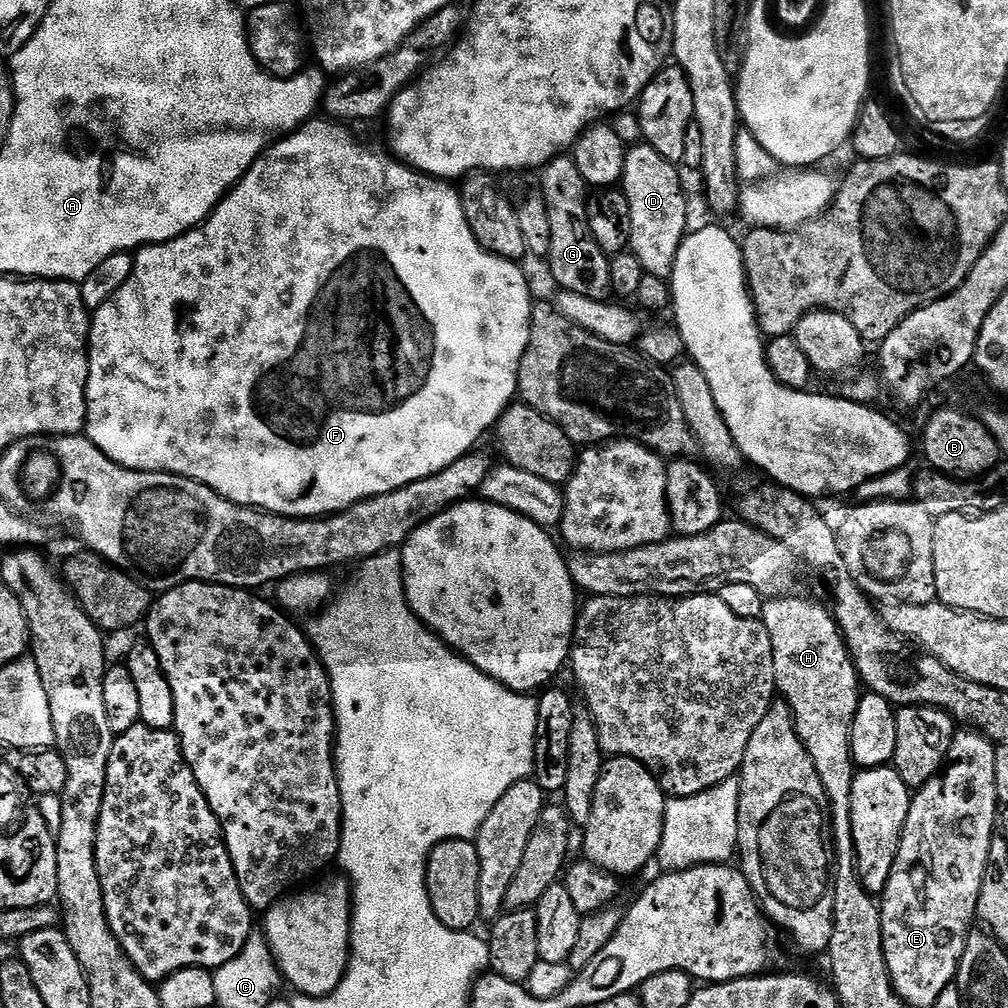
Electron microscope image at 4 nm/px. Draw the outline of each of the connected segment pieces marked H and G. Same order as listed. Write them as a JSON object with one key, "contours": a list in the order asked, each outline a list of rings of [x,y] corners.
{"contours":[[[[783,596],[767,599],[762,605],[760,615],[760,621],[770,635],[776,692],[783,695],[783,701],[792,711],[796,733],[819,775],[827,805],[830,808],[832,806],[846,810],[852,805],[853,778],[856,773],[850,750],[850,734],[857,702],[862,695],[862,690],[859,690],[862,688],[859,671],[827,607],[825,609],[818,603],[800,596]]],[[[561,154],[545,164],[538,176],[546,198],[546,214],[550,214],[550,250],[546,257],[552,276],[563,291],[582,294],[582,298],[601,299],[612,287],[608,253],[592,237],[588,221],[589,189],[571,155]]]]}

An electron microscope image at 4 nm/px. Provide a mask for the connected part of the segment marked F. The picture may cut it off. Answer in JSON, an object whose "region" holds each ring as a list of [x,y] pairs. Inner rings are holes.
{"region":[[[313,118],[313,119],[311,119],[311,120],[309,120],[309,121],[308,121],[308,123],[306,123],[306,124],[301,124],[301,125],[300,125],[300,127],[299,127],[299,128],[297,128],[297,129],[296,129],[296,131],[295,131],[295,132],[293,132],[293,133],[291,133],[291,134],[288,134],[288,135],[285,135],[285,136],[284,136],[284,137],[283,137],[283,138],[280,138],[280,139],[277,139],[277,140],[276,140],[276,141],[275,141],[275,143],[273,143],[273,144],[272,144],[272,145],[271,145],[271,146],[269,146],[269,147],[267,147],[267,148],[265,148],[265,149],[264,149],[264,151],[263,151],[263,152],[261,152],[261,154],[260,154],[260,157],[259,157],[259,158],[258,158],[258,159],[257,159],[257,160],[255,160],[255,162],[254,162],[254,163],[253,163],[253,164],[251,164],[251,166],[250,166],[250,167],[249,167],[249,168],[248,168],[248,173],[246,173],[246,174],[245,174],[245,175],[244,175],[244,177],[242,177],[242,178],[241,178],[241,179],[240,179],[240,182],[239,182],[239,184],[237,184],[237,185],[236,185],[236,187],[235,187],[235,188],[233,188],[233,189],[232,189],[232,191],[231,191],[231,192],[229,192],[229,193],[228,193],[228,195],[227,195],[227,196],[225,196],[225,197],[224,197],[224,199],[223,199],[223,200],[221,200],[221,202],[220,202],[220,204],[219,204],[219,206],[217,206],[217,208],[215,208],[215,210],[214,210],[214,211],[213,211],[213,212],[212,212],[212,214],[211,214],[211,216],[209,216],[209,217],[208,217],[208,219],[207,219],[207,220],[205,220],[205,221],[204,221],[204,223],[203,223],[203,224],[201,224],[201,225],[200,225],[200,227],[198,227],[198,228],[191,228],[191,230],[189,230],[189,232],[184,232],[184,233],[183,233],[183,234],[181,234],[181,236],[179,236],[179,237],[178,237],[178,238],[174,238],[174,239],[173,239],[173,240],[170,240],[170,241],[168,241],[168,243],[167,243],[167,244],[150,244],[150,245],[147,245],[147,246],[145,246],[145,247],[143,247],[143,248],[141,248],[141,249],[139,249],[139,251],[137,251],[137,252],[136,252],[136,253],[135,253],[135,256],[136,256],[136,261],[134,261],[134,262],[133,262],[133,264],[132,264],[132,277],[130,277],[130,278],[129,278],[129,280],[128,280],[128,281],[126,281],[126,282],[125,282],[125,284],[124,284],[124,285],[122,285],[122,286],[121,286],[121,288],[120,288],[120,289],[118,289],[118,290],[117,290],[117,292],[116,292],[116,293],[114,293],[114,294],[113,294],[113,296],[112,296],[112,297],[110,297],[110,298],[109,298],[109,300],[108,300],[108,301],[106,301],[106,302],[105,302],[105,304],[104,304],[104,305],[102,305],[102,306],[101,306],[101,308],[100,308],[100,309],[98,309],[98,310],[97,310],[97,312],[96,312],[96,309],[95,309],[95,312],[94,312],[94,315],[93,315],[93,316],[92,316],[92,317],[91,317],[91,322],[92,322],[92,333],[90,333],[90,334],[89,334],[89,336],[88,336],[88,389],[87,389],[87,390],[86,390],[86,398],[87,398],[87,399],[88,399],[88,423],[87,423],[87,425],[86,425],[86,435],[87,435],[87,437],[88,437],[88,439],[89,439],[89,440],[92,440],[92,441],[93,441],[93,442],[94,442],[94,446],[98,446],[98,450],[102,450],[102,454],[106,454],[106,455],[107,455],[107,456],[109,456],[109,457],[110,457],[110,458],[111,458],[111,460],[113,460],[113,462],[114,462],[114,463],[115,463],[115,464],[120,464],[120,465],[122,465],[122,467],[123,467],[123,468],[133,468],[133,469],[134,469],[134,470],[138,470],[138,471],[139,471],[139,472],[169,472],[169,473],[170,473],[170,474],[174,474],[174,475],[175,475],[175,476],[185,476],[185,477],[186,477],[186,478],[190,478],[190,479],[191,479],[191,480],[196,480],[196,481],[198,481],[198,483],[200,483],[200,484],[205,484],[205,485],[206,485],[206,486],[210,486],[210,487],[211,487],[211,488],[212,488],[212,489],[213,489],[213,490],[215,490],[215,491],[216,491],[216,492],[217,492],[217,494],[218,494],[218,495],[219,495],[219,496],[224,496],[224,497],[226,497],[226,498],[227,498],[227,499],[228,499],[228,500],[229,500],[229,501],[230,501],[230,502],[234,502],[234,503],[235,503],[235,504],[245,504],[245,506],[246,506],[246,507],[247,507],[247,508],[259,508],[259,509],[260,509],[260,511],[261,511],[261,512],[272,512],[272,513],[273,513],[273,514],[275,514],[275,516],[295,516],[295,517],[297,517],[297,518],[315,518],[315,517],[318,517],[318,516],[330,516],[330,515],[332,515],[332,513],[334,513],[334,512],[341,512],[341,511],[342,511],[342,510],[346,510],[346,509],[347,509],[347,508],[349,508],[349,507],[350,507],[350,506],[354,506],[354,505],[355,505],[355,504],[357,504],[357,503],[358,503],[358,502],[362,502],[362,501],[363,501],[363,500],[369,500],[369,499],[370,499],[370,497],[371,497],[371,496],[381,496],[381,495],[382,495],[382,494],[390,494],[390,493],[391,493],[391,492],[393,492],[393,491],[394,491],[394,490],[398,490],[398,489],[399,489],[399,488],[401,488],[401,487],[402,487],[402,486],[406,486],[406,485],[407,485],[407,484],[409,484],[409,483],[410,483],[410,482],[418,482],[418,481],[419,481],[419,480],[421,480],[421,479],[422,479],[422,478],[426,478],[426,477],[427,477],[427,476],[433,476],[433,475],[434,475],[434,474],[438,474],[438,473],[439,473],[439,472],[441,472],[441,471],[442,471],[442,470],[446,470],[446,466],[450,466],[450,465],[451,465],[451,464],[453,464],[453,463],[454,463],[454,462],[458,462],[458,458],[462,458],[462,457],[463,457],[463,456],[464,456],[464,455],[465,455],[465,454],[467,454],[467,453],[468,453],[468,452],[471,452],[471,451],[473,451],[473,449],[475,449],[475,448],[476,448],[476,447],[477,447],[477,445],[479,445],[479,444],[476,444],[476,443],[478,443],[478,442],[479,442],[479,440],[480,440],[480,439],[482,439],[482,438],[483,438],[483,436],[484,436],[484,435],[486,435],[486,434],[487,434],[487,432],[488,432],[488,435],[489,435],[489,433],[491,433],[491,432],[492,432],[492,431],[493,431],[493,429],[495,429],[495,426],[496,426],[496,424],[497,424],[497,423],[498,423],[498,421],[499,421],[499,420],[500,420],[500,416],[501,416],[501,414],[503,414],[503,413],[504,413],[504,411],[505,411],[505,410],[507,410],[507,409],[508,409],[508,407],[510,407],[510,405],[511,405],[511,404],[512,404],[512,403],[513,403],[513,401],[515,401],[515,400],[516,400],[516,399],[517,399],[517,396],[518,396],[518,389],[519,389],[519,387],[520,387],[520,363],[521,363],[521,362],[522,362],[522,358],[523,358],[523,357],[524,357],[524,355],[525,355],[525,354],[526,354],[526,346],[527,346],[527,345],[528,345],[528,343],[529,343],[529,342],[530,342],[530,326],[531,326],[531,325],[532,325],[532,306],[533,306],[533,303],[534,303],[534,297],[532,297],[532,292],[531,292],[531,290],[530,290],[530,289],[528,289],[528,280],[527,280],[527,278],[526,278],[526,277],[524,277],[524,272],[523,272],[523,270],[522,270],[522,269],[520,269],[520,267],[521,267],[521,265],[520,265],[520,264],[519,264],[519,263],[516,263],[516,262],[513,262],[513,261],[510,261],[510,260],[504,260],[504,259],[503,259],[503,258],[501,258],[501,257],[500,257],[500,256],[496,256],[496,255],[494,255],[494,254],[493,254],[493,253],[492,253],[492,252],[485,252],[485,251],[484,251],[484,249],[483,249],[483,248],[481,248],[481,246],[480,246],[480,243],[478,243],[478,242],[477,242],[477,241],[476,241],[476,235],[474,235],[474,233],[472,233],[472,231],[471,231],[471,230],[470,230],[470,226],[469,226],[469,225],[468,225],[468,223],[467,223],[467,222],[466,222],[466,214],[465,214],[465,213],[464,213],[464,207],[463,207],[463,206],[462,206],[462,202],[461,202],[461,201],[460,201],[460,194],[459,194],[459,191],[456,191],[456,190],[453,190],[453,192],[452,192],[452,193],[450,193],[450,194],[449,194],[449,196],[448,196],[448,208],[444,208],[444,192],[443,192],[443,190],[442,190],[442,189],[440,189],[440,188],[443,188],[443,187],[441,187],[441,185],[440,185],[440,184],[439,184],[439,183],[436,183],[436,182],[434,182],[434,180],[433,180],[433,177],[431,177],[431,176],[425,176],[425,175],[424,175],[424,173],[423,173],[423,172],[418,172],[418,171],[416,171],[416,169],[415,169],[415,168],[410,168],[410,167],[408,167],[408,165],[407,165],[407,164],[405,164],[405,163],[404,163],[404,161],[403,161],[403,160],[401,160],[401,159],[399,159],[399,158],[397,158],[397,157],[396,157],[396,156],[395,156],[395,155],[392,155],[392,154],[389,154],[389,153],[388,153],[388,152],[387,152],[387,151],[385,151],[385,152],[386,152],[386,153],[384,153],[384,152],[379,152],[379,150],[378,150],[378,149],[376,149],[376,148],[371,148],[371,146],[370,146],[370,145],[368,145],[368,144],[363,144],[363,142],[362,142],[362,141],[360,141],[360,140],[359,140],[359,138],[358,138],[358,137],[356,137],[356,136],[355,136],[355,134],[354,134],[354,133],[352,133],[352,132],[351,132],[351,130],[350,130],[350,129],[348,129],[348,128],[351,128],[351,127],[348,127],[348,126],[345,126],[345,125],[344,125],[344,124],[343,124],[343,123],[340,123],[340,122],[337,122],[337,121],[335,121],[335,120],[333,120],[333,119],[331,119],[331,118],[323,118],[323,119],[324,119],[324,120],[319,120],[319,118]],[[428,244],[432,244],[432,256],[433,256],[433,258],[434,258],[434,259],[436,259],[436,261],[432,261],[432,260],[420,260],[420,259],[422,259],[422,258],[423,258],[423,256],[424,256],[424,255],[426,255],[426,254],[427,254],[427,252],[428,252]]]}

